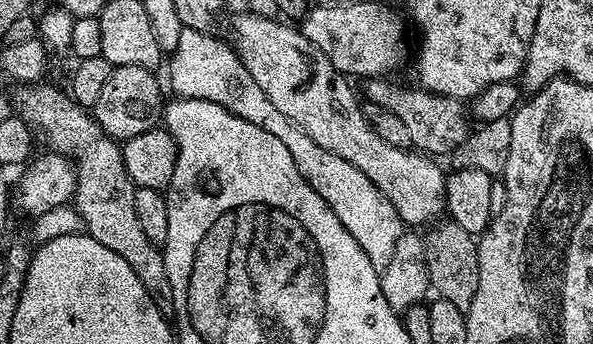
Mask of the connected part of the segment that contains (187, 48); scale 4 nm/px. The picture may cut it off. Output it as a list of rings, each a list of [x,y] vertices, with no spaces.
[[[190,30],[181,34],[175,52],[169,56],[174,95],[184,100],[208,100],[229,110],[229,114],[237,114],[237,118],[245,118],[245,122],[253,122],[253,126],[261,126],[261,130],[269,130],[269,134],[277,137],[289,149],[289,154],[293,154],[299,173],[306,178],[309,186],[313,186],[313,190],[317,190],[317,194],[321,194],[321,198],[325,198],[333,214],[341,218],[345,230],[357,238],[357,246],[369,254],[373,266],[380,270],[389,266],[397,238],[401,238],[405,231],[393,202],[382,196],[377,186],[373,186],[373,182],[361,174],[357,166],[345,162],[345,158],[339,158],[329,150],[323,150],[317,142],[313,142],[313,138],[309,138],[309,134],[305,134],[305,130],[289,122],[289,118],[285,118],[285,114],[281,114],[281,110],[265,98],[265,90],[253,82],[253,74],[245,70],[234,47],[214,36]]]

